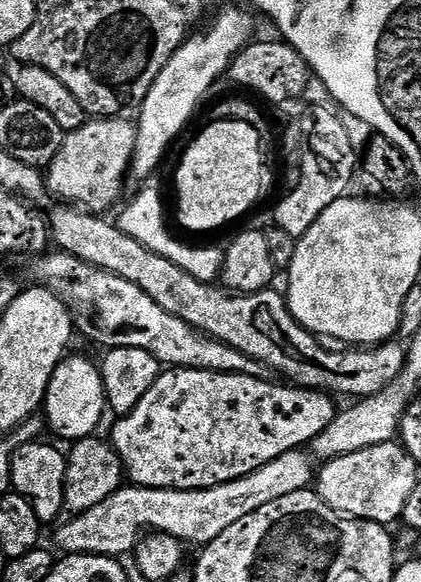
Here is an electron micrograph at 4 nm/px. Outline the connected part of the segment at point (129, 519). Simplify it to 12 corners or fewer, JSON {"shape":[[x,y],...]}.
{"shape":[[284,453],[210,489],[130,484],[58,524],[65,555],[120,559],[143,531],[204,547],[315,481]]}

